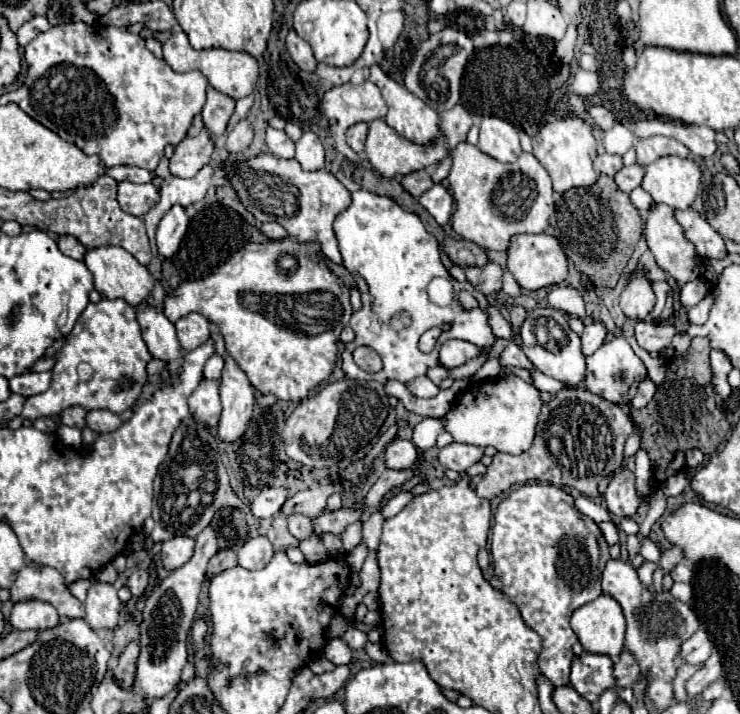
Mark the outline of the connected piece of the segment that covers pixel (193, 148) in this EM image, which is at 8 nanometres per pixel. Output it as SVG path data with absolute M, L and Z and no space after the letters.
M203 128L197 136L185 138L175 146L175 154L171 162L171 174L177 178L193 178L203 166L211 162L215 142L207 128Z

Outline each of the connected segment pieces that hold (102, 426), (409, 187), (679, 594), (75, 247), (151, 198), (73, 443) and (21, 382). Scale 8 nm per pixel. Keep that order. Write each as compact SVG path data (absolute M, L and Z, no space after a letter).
M89 410L87 418L85 418L87 426L99 434L103 432L113 432L113 428L121 426L121 420L117 414L109 412L109 410Z
M417 170L417 172L411 172L411 174L403 176L401 184L413 198L421 198L433 186L433 180L431 180L427 170Z
M675 582L673 588L671 588L671 594L673 594L675 598L687 602L687 604L693 602L693 588L691 588L691 584L679 584L679 582Z
M63 234L59 236L59 250L69 256L69 258L75 258L75 260L83 260L83 254L85 254L85 246L75 238L75 236L69 236L69 234Z
M121 182L117 200L125 212L129 212L133 216L145 216L151 208L157 206L159 190L151 182L149 184Z
M62 425L57 428L56 434L68 447L80 448L82 446L81 430Z
M25 372L25 374L13 376L9 380L9 388L11 392L29 398L45 392L49 388L49 382L51 382L51 372Z

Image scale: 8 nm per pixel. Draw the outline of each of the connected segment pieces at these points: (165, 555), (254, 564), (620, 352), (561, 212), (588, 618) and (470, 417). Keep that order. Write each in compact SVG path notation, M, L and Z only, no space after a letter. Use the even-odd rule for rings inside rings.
M175 536L173 540L163 542L163 550L159 556L159 562L165 570L177 570L185 562L191 560L195 548L195 538L189 536Z
M265 536L249 538L243 548L237 552L239 566L247 570L259 570L263 568L271 558L273 558L273 548L271 542Z
M619 336L613 338L611 342L603 344L595 354L591 354L587 358L587 378L585 378L585 386L589 392L601 396L603 400L617 404L617 406L627 406L635 394L637 394L637 386L639 382L643 382L647 378L647 368L641 362L641 358L631 350L629 342Z
M599 176L589 188L565 192L549 224L575 270L589 276L595 286L603 288L615 288L643 230L637 208L631 204L629 196L615 186L611 176Z
M601 594L597 600L577 608L571 616L571 628L585 652L611 658L623 652L625 616L611 596Z
M497 376L493 380L471 382L469 390L471 404L467 398L459 398L451 410L443 416L445 430L453 436L455 442L473 444L473 446L493 446L499 452L521 454L531 448L535 438L535 428L541 414L541 392L525 382L519 376ZM469 404L469 406L467 406Z

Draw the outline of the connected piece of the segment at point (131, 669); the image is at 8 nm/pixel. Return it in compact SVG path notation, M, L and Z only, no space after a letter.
M133 640L133 642L123 650L123 654L119 656L119 664L117 664L117 668L113 670L123 688L131 688L133 682L135 682L135 670L137 670L139 650L141 650L141 648L139 648L139 640Z

